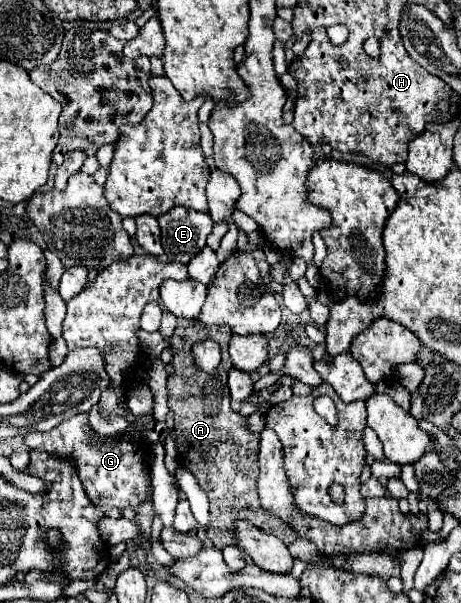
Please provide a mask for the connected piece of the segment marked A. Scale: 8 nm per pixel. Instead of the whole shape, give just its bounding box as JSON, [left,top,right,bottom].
[167,319,295,549]

